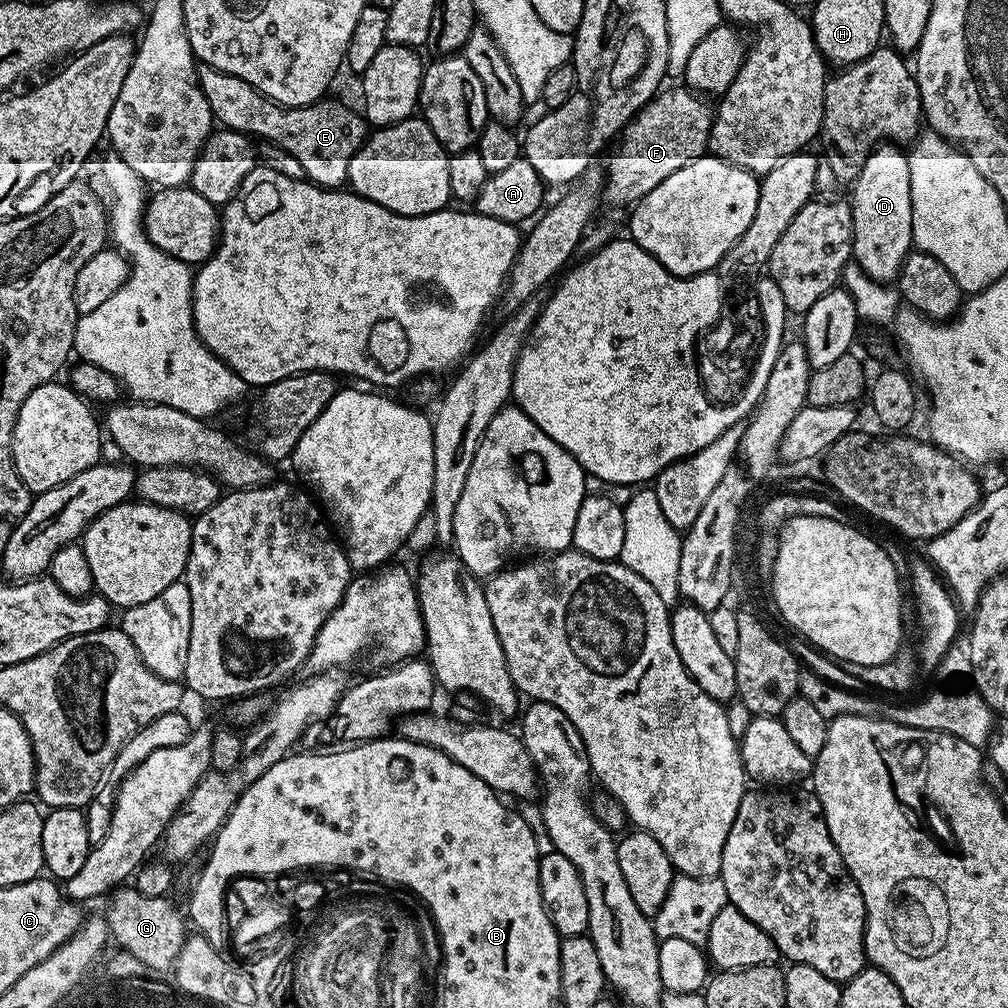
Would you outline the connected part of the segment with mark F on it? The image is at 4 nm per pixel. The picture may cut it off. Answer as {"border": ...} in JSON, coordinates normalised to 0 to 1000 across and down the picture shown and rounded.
{"border":[[[660,86],[652,91],[615,132],[615,148],[601,162],[598,197],[602,201],[620,207],[630,204],[638,194],[645,192],[645,188],[649,188],[649,185],[653,185],[653,181],[661,181],[669,169],[685,165],[685,161],[702,151],[707,104],[697,94],[674,86]]]}

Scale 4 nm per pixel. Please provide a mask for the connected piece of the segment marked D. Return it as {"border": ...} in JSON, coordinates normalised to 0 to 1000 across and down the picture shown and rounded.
{"border":[[[884,142],[874,143],[863,153],[863,157],[859,157],[859,165],[855,165],[844,187],[845,258],[855,264],[855,268],[859,268],[863,276],[878,280],[888,279],[892,275],[897,257],[907,246],[900,154]]]}

